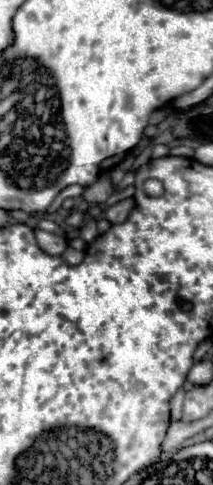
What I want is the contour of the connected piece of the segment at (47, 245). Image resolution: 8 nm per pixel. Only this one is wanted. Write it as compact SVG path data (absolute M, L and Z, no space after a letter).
M36 229L36 241L38 241L40 249L48 255L62 255L62 251L66 249L66 239L64 237L52 235L52 233L42 231L42 229Z

